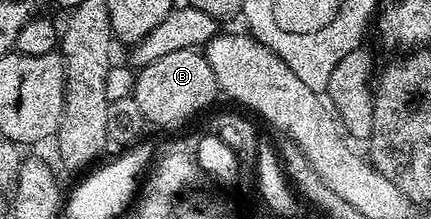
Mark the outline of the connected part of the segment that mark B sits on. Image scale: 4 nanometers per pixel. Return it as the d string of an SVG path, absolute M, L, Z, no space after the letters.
M183 49L162 55L154 63L143 66L136 74L135 99L149 126L161 125L168 129L180 125L187 117L200 113L218 97L214 71L200 49Z

